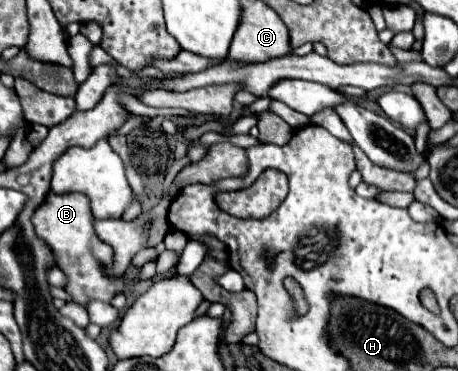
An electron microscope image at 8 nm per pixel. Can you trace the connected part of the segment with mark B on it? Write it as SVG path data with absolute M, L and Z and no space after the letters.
M49 192L43 204L33 212L33 226L39 238L43 238L59 264L67 274L67 292L73 296L73 302L87 306L89 300L109 302L115 294L123 292L125 278L113 280L109 276L113 268L113 250L101 242L93 230L93 214L89 198L85 194L53 194Z

